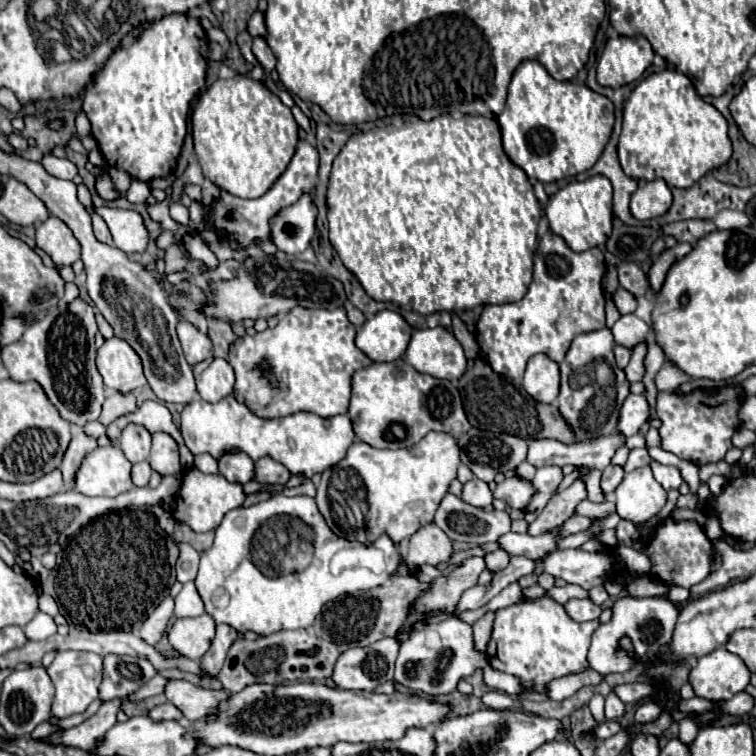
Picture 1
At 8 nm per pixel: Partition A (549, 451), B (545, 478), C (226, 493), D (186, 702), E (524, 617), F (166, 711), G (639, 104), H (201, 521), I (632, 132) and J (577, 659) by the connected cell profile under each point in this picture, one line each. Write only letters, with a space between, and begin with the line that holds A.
A
B
C H
D
E J
F
G I

